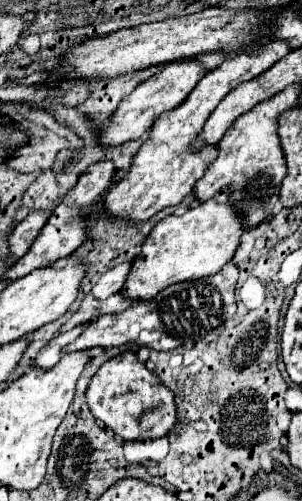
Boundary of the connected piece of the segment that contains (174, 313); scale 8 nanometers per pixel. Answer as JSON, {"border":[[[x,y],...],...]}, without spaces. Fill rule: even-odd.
{"border":[[[228,262],[218,274],[210,278],[172,284],[170,288],[162,290],[156,298],[134,302],[128,310],[120,314],[98,316],[96,320],[88,322],[84,332],[62,350],[68,354],[96,346],[112,348],[124,344],[148,346],[154,350],[174,350],[178,346],[184,346],[186,342],[196,344],[200,340],[208,344],[220,336],[226,320],[230,320],[236,314],[236,298],[234,298],[236,280],[238,268],[234,262]]]}

